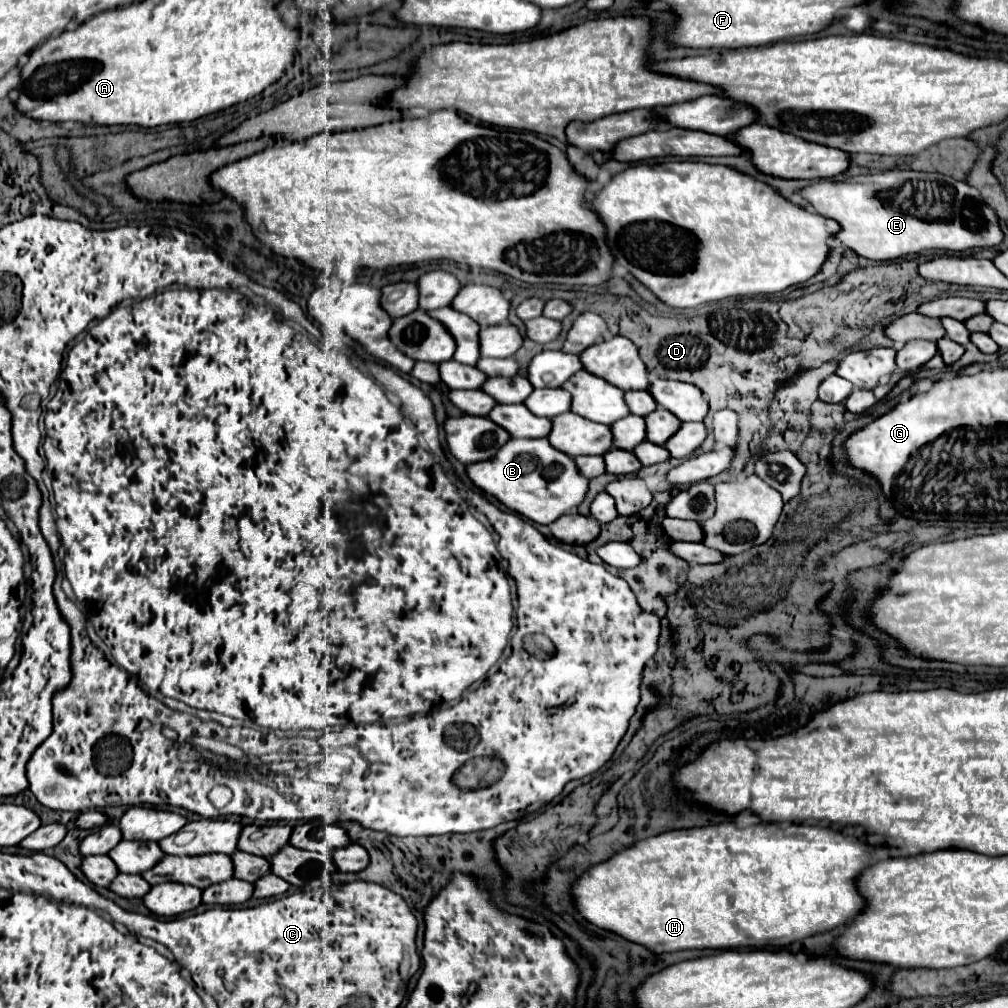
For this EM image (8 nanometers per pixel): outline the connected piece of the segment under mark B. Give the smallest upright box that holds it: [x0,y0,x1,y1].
[467,439,589,525]

